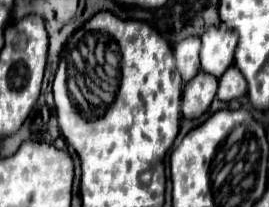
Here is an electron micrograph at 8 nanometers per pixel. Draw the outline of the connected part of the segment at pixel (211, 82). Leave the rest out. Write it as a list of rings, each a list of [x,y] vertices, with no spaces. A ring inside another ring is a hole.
[[[200,71],[192,83],[186,83],[184,95],[182,95],[182,115],[186,119],[198,119],[212,103],[216,95],[218,79],[214,75],[208,75]]]

